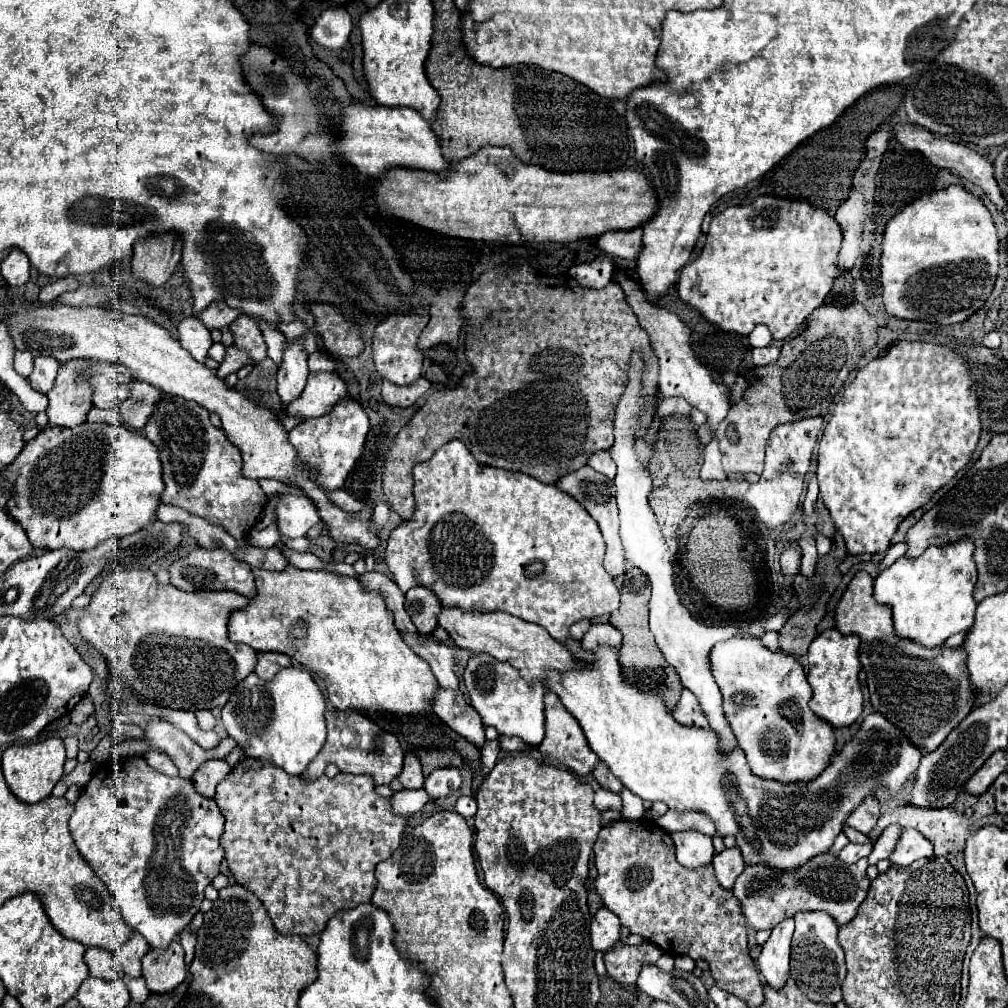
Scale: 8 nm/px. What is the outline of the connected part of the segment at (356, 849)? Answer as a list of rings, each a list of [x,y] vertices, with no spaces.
[[[246,757],[242,759],[232,771],[230,775],[226,777],[226,781],[222,781],[218,787],[216,787],[216,797],[214,801],[218,803],[218,809],[222,811],[222,815],[226,817],[226,829],[224,829],[224,835],[220,839],[220,845],[226,853],[226,861],[228,861],[228,867],[230,867],[230,873],[234,875],[236,883],[238,885],[244,885],[246,889],[250,889],[260,901],[262,905],[266,907],[270,919],[274,921],[274,927],[278,929],[278,933],[292,933],[292,935],[318,935],[328,919],[340,911],[340,909],[352,909],[360,903],[366,903],[370,901],[374,889],[376,889],[376,877],[374,877],[374,869],[380,861],[388,859],[396,847],[400,845],[400,839],[402,839],[402,833],[404,833],[404,825],[406,825],[406,817],[396,817],[392,815],[390,807],[388,807],[388,799],[382,799],[374,793],[374,781],[372,777],[368,775],[336,775],[334,779],[328,779],[326,775],[322,775],[318,781],[310,783],[310,781],[304,781],[302,777],[292,777],[288,773],[284,773],[284,769],[280,767],[274,767],[274,765],[268,765],[268,761],[252,761],[252,757]]]

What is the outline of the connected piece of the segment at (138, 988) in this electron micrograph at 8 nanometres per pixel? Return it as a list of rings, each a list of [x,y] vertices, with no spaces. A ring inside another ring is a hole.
[[[124,977],[124,981],[126,981],[128,991],[130,991],[130,995],[132,995],[132,999],[136,1003],[142,1003],[148,997],[150,991],[148,991],[148,987],[144,983],[144,977]]]

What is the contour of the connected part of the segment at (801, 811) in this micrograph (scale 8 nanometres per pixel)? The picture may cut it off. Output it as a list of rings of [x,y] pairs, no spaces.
[[[598,649],[592,667],[582,667],[580,671],[566,673],[564,677],[552,677],[552,681],[548,681],[548,689],[554,691],[562,705],[578,719],[590,749],[610,767],[626,789],[648,803],[662,801],[678,815],[684,815],[686,811],[708,815],[720,837],[730,835],[736,839],[736,847],[742,851],[746,865],[768,865],[774,871],[798,871],[812,857],[828,853],[836,835],[842,831],[846,817],[878,789],[884,789],[888,795],[900,793],[908,781],[916,779],[920,759],[926,755],[924,749],[914,745],[882,713],[872,711],[862,721],[858,733],[832,755],[830,765],[816,777],[816,781],[766,781],[748,769],[744,751],[740,747],[724,753],[714,731],[680,725],[668,713],[662,697],[644,695],[636,687],[626,685],[622,681],[618,653],[614,649]]]

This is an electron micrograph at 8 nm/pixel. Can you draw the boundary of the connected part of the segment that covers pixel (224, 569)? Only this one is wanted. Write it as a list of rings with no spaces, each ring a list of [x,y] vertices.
[[[194,549],[170,567],[170,583],[182,591],[236,591],[248,599],[256,597],[256,585],[248,563],[238,561],[224,549]]]

